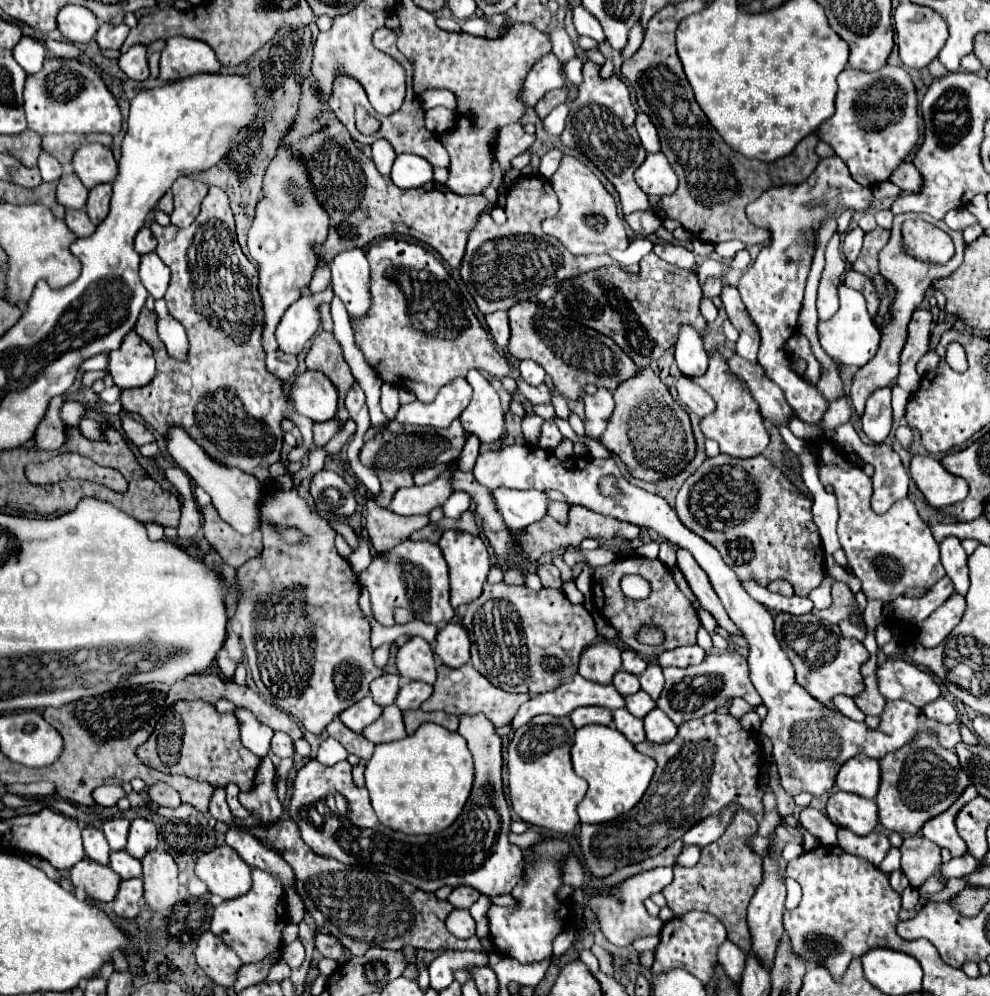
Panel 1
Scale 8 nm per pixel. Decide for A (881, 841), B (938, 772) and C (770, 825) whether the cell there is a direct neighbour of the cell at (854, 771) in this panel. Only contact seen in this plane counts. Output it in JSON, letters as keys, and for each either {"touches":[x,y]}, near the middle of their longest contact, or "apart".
{"A":"apart","B":{"touches":[879,779]},"C":"apart"}

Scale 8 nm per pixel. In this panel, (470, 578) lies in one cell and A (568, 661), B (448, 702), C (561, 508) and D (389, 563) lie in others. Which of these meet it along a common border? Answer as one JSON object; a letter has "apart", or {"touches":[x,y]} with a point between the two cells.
{"A":{"touches":[476,597]},"B":"apart","C":"apart","D":{"touches":[448,577]}}

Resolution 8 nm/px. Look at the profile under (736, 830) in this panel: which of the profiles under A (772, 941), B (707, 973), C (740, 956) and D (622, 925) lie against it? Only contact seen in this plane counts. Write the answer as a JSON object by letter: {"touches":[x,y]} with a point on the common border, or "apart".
{"A":{"touches":[749,904]},"B":{"touches":[709,913]},"C":{"touches":[737,945]},"D":{"touches":[670,881]}}

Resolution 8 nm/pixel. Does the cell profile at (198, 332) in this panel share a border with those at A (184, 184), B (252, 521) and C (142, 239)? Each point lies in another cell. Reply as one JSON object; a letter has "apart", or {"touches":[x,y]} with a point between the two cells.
{"A":{"touches":[197,214]},"B":{"touches":[211,456]},"C":{"touches":[154,236]}}

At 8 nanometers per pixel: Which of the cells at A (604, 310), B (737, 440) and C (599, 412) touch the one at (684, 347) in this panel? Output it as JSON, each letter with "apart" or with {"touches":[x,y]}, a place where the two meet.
{"A":{"touches":[689,325]},"B":{"touches":[705,372]},"C":"apart"}

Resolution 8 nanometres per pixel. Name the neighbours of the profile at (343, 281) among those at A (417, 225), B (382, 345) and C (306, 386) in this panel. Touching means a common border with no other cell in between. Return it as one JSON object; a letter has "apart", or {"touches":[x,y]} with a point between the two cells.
{"A":{"touches":[347,249]},"B":{"touches":[368,287]},"C":"apart"}

